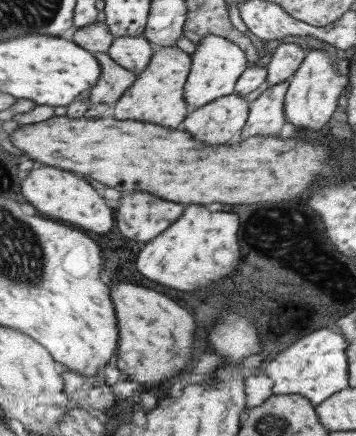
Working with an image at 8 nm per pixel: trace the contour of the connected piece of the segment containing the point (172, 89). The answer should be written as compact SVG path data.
M175 45L157 47L153 50L148 64L133 83L121 93L115 106L113 106L113 118L117 120L141 120L141 122L155 122L161 126L175 128L189 112L185 99L183 99L183 85L189 74L189 56Z

